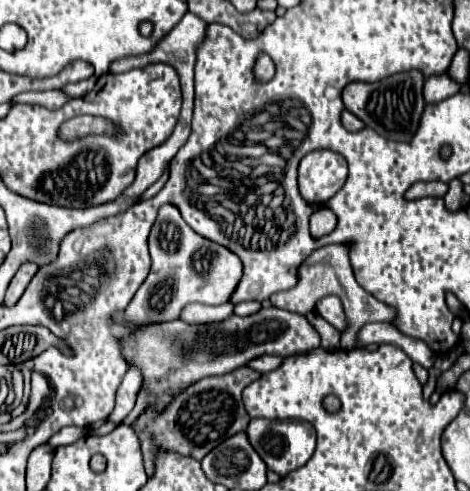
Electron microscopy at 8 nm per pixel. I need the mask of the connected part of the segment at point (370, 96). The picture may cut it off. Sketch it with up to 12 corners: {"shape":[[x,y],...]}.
{"shape":[[410,70],[342,90],[346,110],[396,142],[410,142],[426,106]]}

